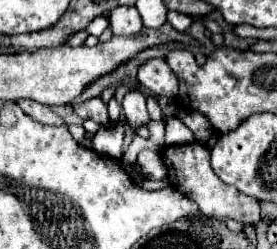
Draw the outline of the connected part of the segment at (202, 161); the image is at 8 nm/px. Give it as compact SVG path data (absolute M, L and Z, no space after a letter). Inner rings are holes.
M194 141L194 143L184 143L184 145L168 145L160 151L160 155L168 169L170 185L176 187L180 193L188 195L190 199L194 199L200 205L204 215L216 217L216 219L230 217L230 219L250 223L250 225L256 225L260 221L260 201L250 195L240 193L236 187L216 177L216 173L210 167L210 149L204 143Z

